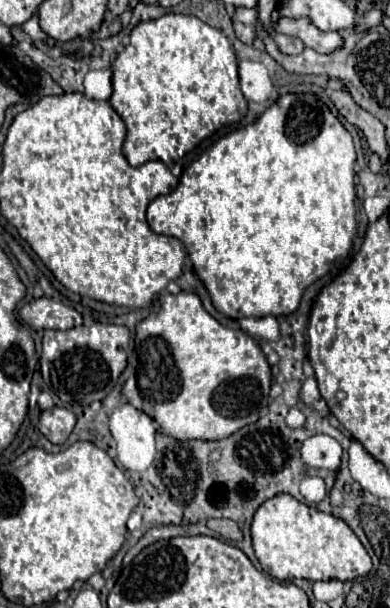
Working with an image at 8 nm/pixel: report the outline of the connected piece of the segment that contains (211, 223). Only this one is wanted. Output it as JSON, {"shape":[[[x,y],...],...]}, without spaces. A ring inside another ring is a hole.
{"shape":[[[286,93],[286,95],[280,95],[274,101],[274,105],[270,105],[258,117],[258,121],[220,137],[218,141],[202,152],[198,159],[186,167],[183,170],[182,177],[180,177],[178,187],[168,195],[156,197],[148,205],[148,225],[152,227],[154,233],[170,235],[170,237],[176,237],[184,243],[188,257],[192,259],[196,275],[204,281],[204,285],[210,293],[210,299],[220,313],[224,313],[232,319],[290,315],[290,313],[296,311],[300,297],[306,291],[306,287],[312,285],[314,281],[318,281],[320,277],[324,277],[330,271],[330,265],[336,259],[344,259],[348,255],[350,247],[352,247],[352,241],[354,241],[354,235],[356,235],[354,165],[356,165],[356,149],[354,149],[352,135],[344,129],[344,125],[338,121],[338,117],[332,115],[328,105],[322,99],[318,99],[314,93]]]}

